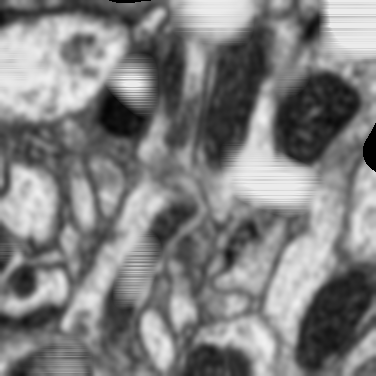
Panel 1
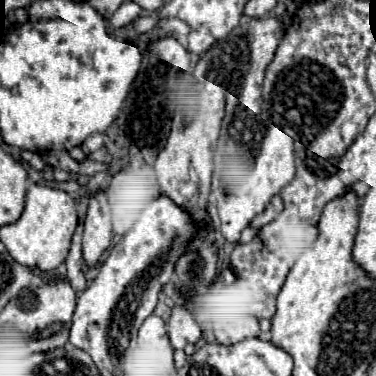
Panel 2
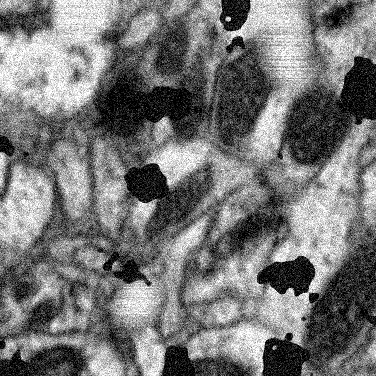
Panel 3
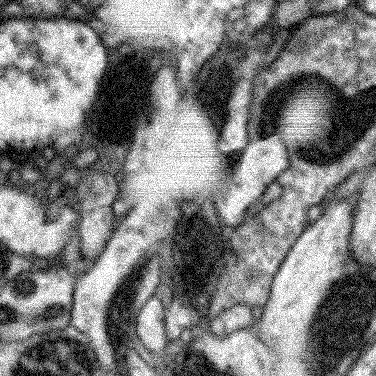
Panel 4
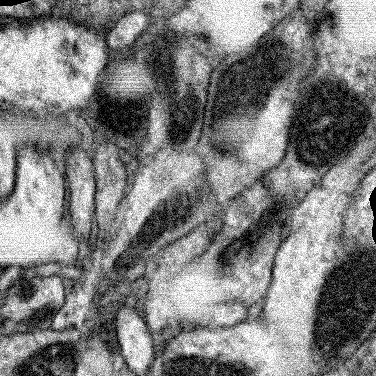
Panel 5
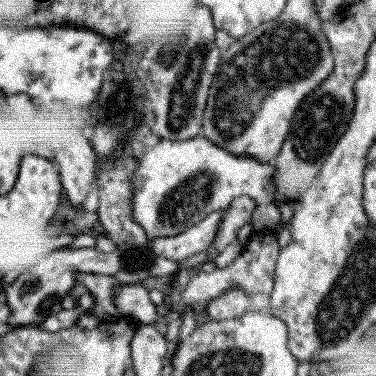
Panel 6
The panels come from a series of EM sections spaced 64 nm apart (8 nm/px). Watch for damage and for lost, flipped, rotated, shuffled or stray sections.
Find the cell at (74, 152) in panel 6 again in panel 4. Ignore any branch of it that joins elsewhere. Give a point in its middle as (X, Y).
(95, 229)

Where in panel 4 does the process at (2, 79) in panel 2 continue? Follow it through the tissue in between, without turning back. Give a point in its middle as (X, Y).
(28, 82)

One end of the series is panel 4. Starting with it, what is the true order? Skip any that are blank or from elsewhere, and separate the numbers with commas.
4, 2, 1, 5, 3, 6

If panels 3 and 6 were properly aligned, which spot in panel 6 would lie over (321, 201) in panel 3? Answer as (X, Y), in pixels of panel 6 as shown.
(321, 204)

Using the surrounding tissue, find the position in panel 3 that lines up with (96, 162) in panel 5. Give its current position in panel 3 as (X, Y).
(93, 169)

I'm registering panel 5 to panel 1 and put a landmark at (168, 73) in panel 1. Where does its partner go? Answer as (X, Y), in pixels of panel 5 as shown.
(158, 79)

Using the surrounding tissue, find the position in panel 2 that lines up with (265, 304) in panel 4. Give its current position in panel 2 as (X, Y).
(271, 317)

